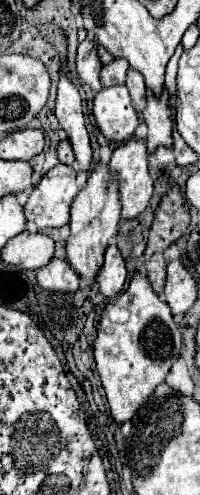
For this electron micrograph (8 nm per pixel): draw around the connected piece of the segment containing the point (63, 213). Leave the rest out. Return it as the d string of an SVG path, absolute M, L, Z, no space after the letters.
M57 164L45 172L25 204L27 220L35 222L39 230L65 226L69 222L71 202L79 192L75 176L77 172L65 164Z

